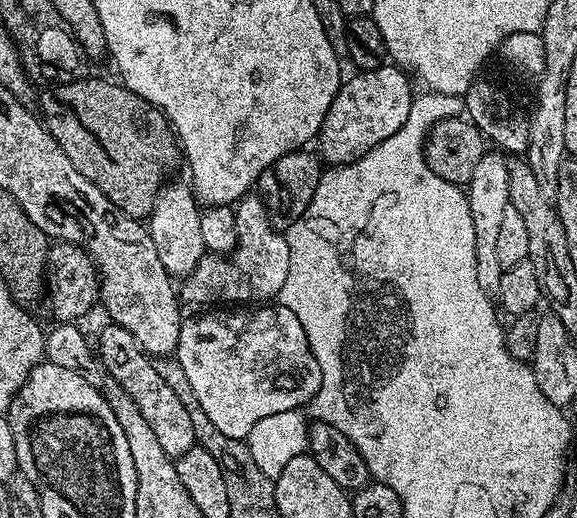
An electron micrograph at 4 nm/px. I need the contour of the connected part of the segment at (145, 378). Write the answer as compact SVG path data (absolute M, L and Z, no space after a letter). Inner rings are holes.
M109 321L106 324L106 327L98 333L97 339L95 335L95 351L104 374L106 371L112 382L123 385L123 389L131 393L131 401L139 405L139 413L143 413L159 445L163 445L163 453L167 453L176 461L183 453L187 453L187 449L191 449L197 443L195 425L191 425L187 405L183 405L183 401L179 401L179 396L175 394L175 389L171 389L171 385L167 385L163 377L159 377L153 359L146 355L135 341L135 337L131 337L131 333L127 333L127 329L123 329L118 323Z

